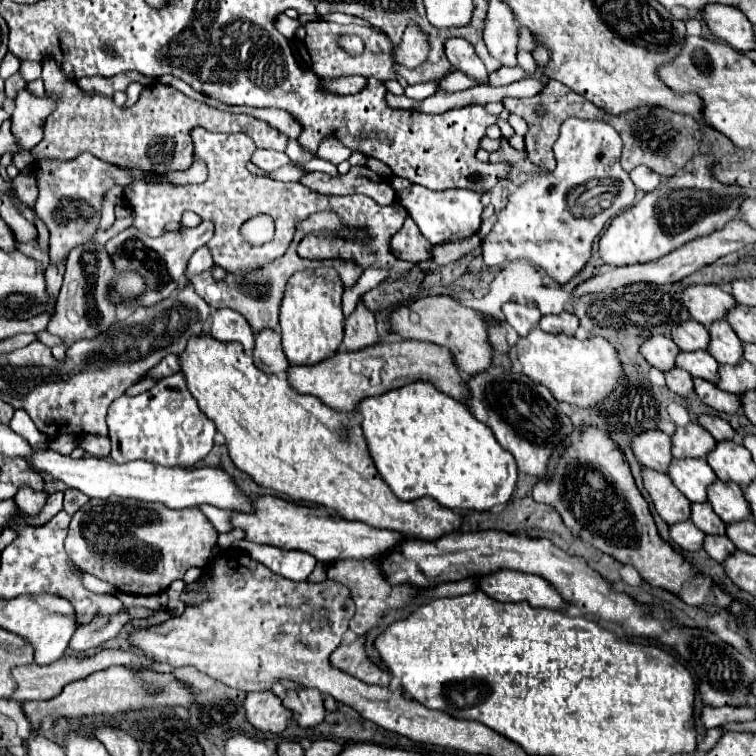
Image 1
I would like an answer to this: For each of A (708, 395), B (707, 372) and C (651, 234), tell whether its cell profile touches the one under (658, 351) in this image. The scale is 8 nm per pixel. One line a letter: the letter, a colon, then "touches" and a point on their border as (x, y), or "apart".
A: apart
B: touches (676, 358)
C: apart

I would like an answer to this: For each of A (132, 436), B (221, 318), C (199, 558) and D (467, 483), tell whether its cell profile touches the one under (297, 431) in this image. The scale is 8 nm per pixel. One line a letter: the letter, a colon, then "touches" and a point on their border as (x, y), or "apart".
A: touches (197, 402)
B: touches (230, 341)
C: apart
D: touches (388, 485)

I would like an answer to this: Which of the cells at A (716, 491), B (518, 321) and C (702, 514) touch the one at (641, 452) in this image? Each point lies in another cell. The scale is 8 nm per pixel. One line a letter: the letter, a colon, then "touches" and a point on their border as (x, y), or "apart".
A: apart
B: apart
C: apart

